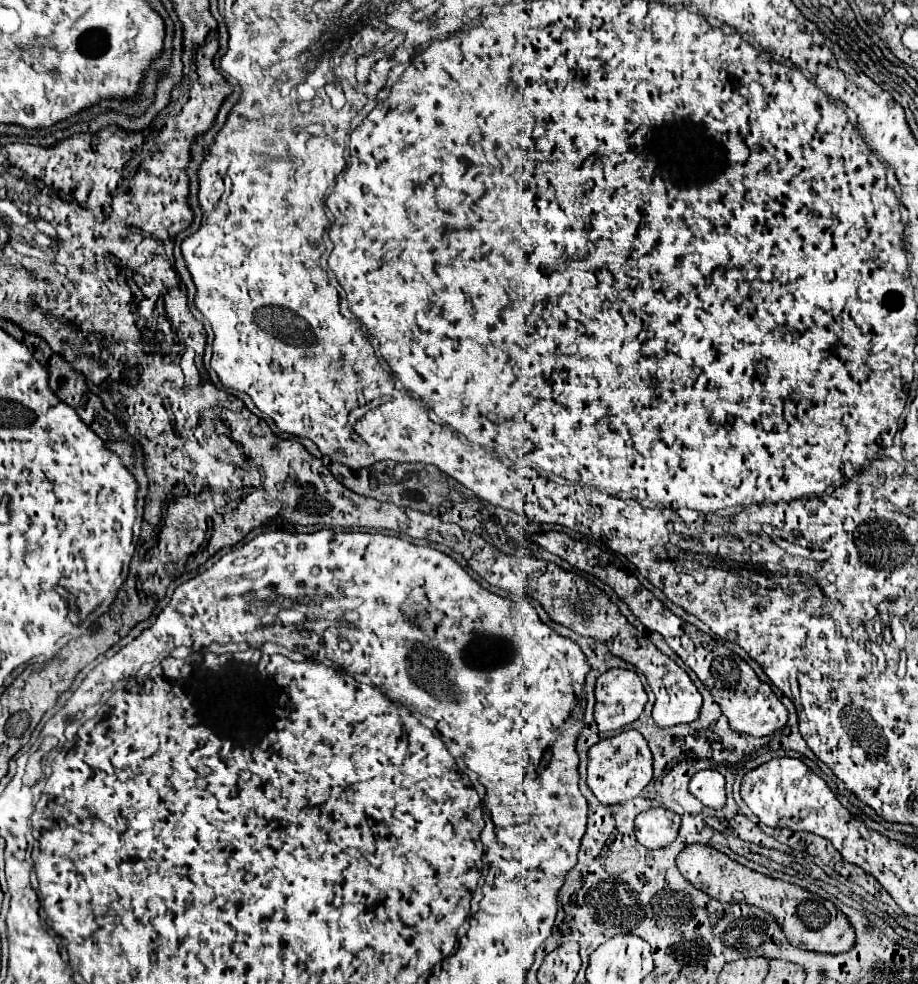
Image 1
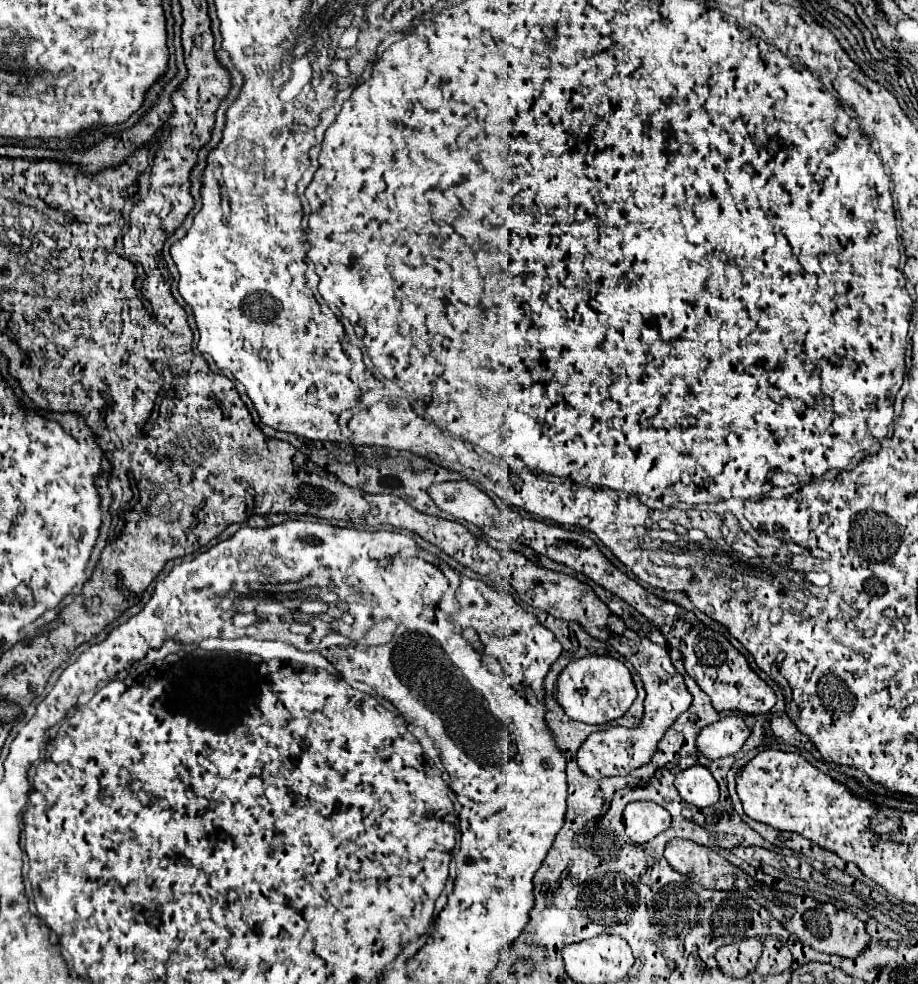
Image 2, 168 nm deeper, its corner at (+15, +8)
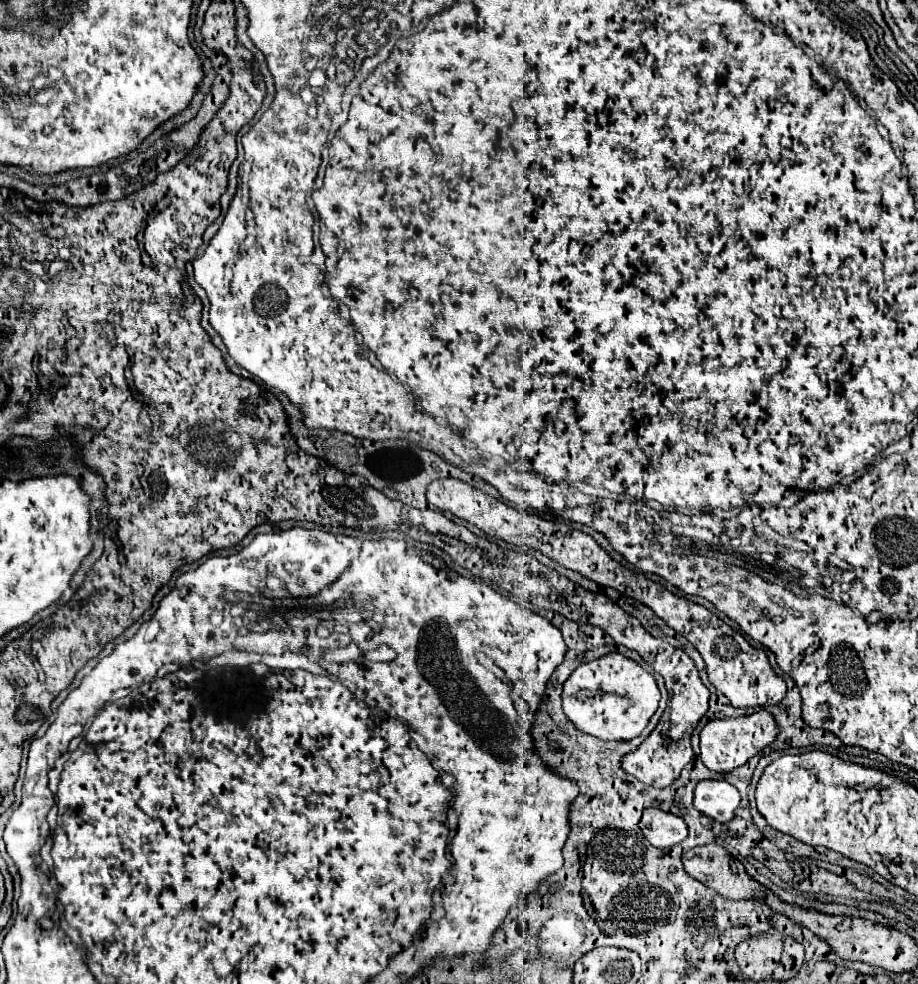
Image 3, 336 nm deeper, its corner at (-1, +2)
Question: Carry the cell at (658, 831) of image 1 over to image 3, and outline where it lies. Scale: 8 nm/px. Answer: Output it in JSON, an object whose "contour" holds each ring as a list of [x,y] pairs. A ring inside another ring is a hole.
{"contour":[[[646,808],[640,828],[648,842],[656,848],[670,848],[688,836],[688,826],[680,816],[668,814],[660,808]]]}

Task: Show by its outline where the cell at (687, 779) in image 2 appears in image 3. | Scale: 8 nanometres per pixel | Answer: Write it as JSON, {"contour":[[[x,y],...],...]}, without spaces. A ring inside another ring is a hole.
{"contour":[[[702,780],[696,784],[694,808],[716,822],[732,820],[738,806],[740,794],[732,784],[724,780]]]}

